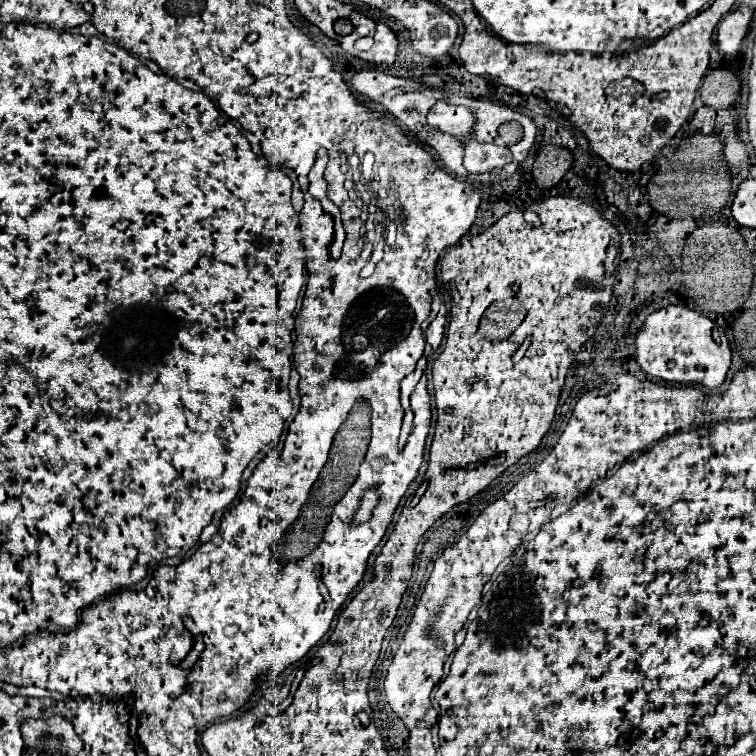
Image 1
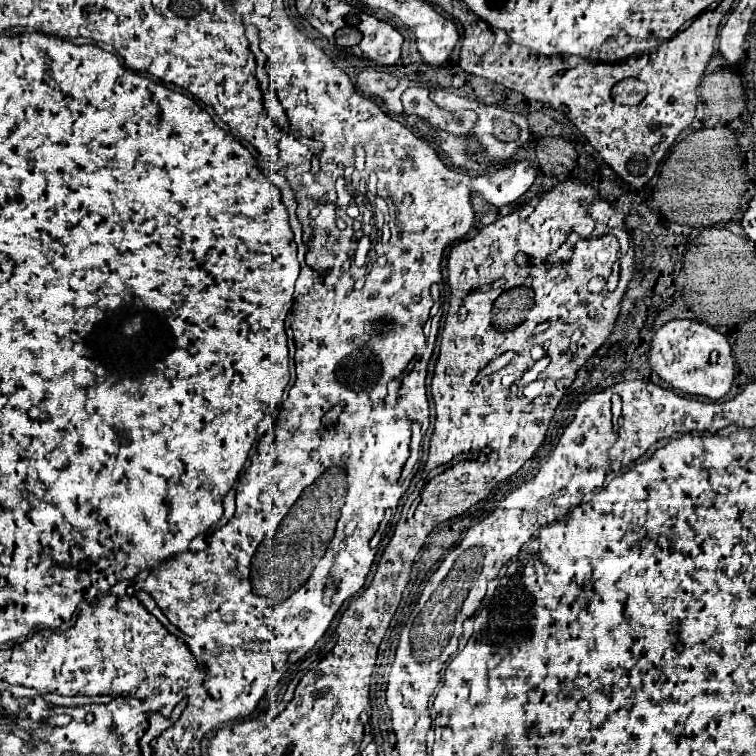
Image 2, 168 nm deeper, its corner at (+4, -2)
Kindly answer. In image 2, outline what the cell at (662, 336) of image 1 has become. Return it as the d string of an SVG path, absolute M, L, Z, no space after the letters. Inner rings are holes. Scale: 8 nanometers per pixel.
M669 320L651 338L649 348L651 370L671 384L675 390L695 396L705 396L709 400L721 400L733 382L733 356L727 338L715 328L701 324L697 320Z

